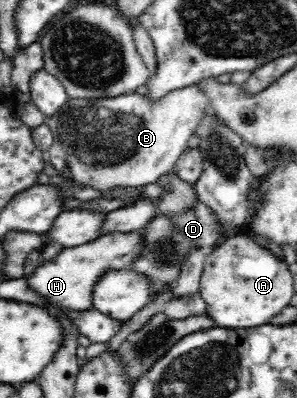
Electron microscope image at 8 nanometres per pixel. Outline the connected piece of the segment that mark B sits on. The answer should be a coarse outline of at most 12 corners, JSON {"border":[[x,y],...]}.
{"border":[[69,98],[45,119],[57,178],[110,199],[158,183],[206,107]]}

